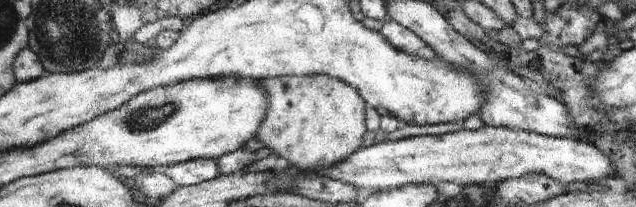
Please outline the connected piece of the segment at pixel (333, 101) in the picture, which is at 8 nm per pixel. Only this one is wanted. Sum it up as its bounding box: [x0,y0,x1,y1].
[257,75,366,172]

